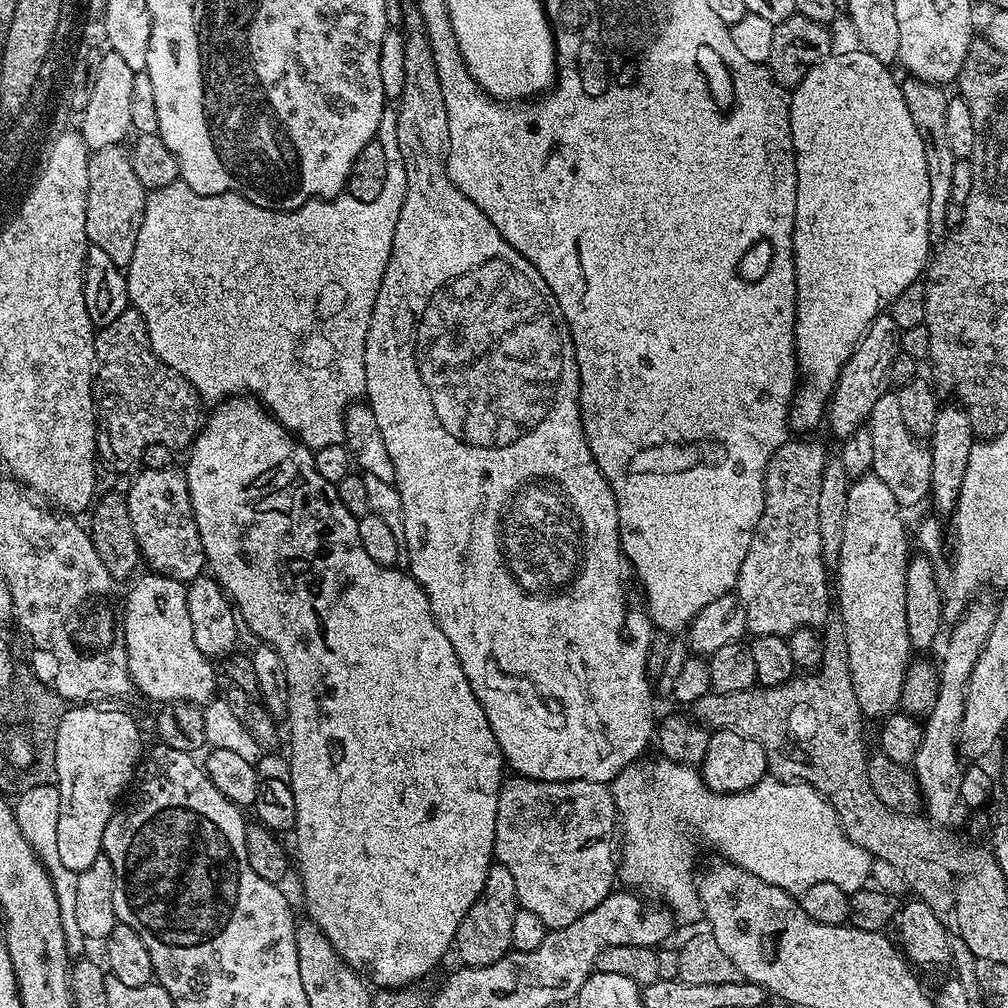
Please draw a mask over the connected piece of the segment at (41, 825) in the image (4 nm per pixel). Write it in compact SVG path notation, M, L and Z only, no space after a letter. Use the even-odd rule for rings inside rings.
M46 785L28 786L25 789L25 792L17 800L14 800L16 821L26 838L26 842L30 842L34 854L44 863L44 869L48 871L48 877L52 879L54 894L58 898L58 910L60 911L60 921L62 922L67 949L69 953L76 954L80 947L85 947L86 941L82 930L78 930L78 917L74 915L76 912L76 902L78 902L78 875L70 870L66 870L66 866L62 864L62 858L58 856L58 802L60 801L60 793L56 791L55 787L48 787Z

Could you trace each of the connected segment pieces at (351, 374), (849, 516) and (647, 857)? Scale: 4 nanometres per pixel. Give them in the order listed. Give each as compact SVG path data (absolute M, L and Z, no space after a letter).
M385 110L382 114L376 137L385 151L386 179L374 202L358 202L358 198L341 194L330 200L307 200L293 212L277 212L274 208L259 208L238 192L203 196L182 182L151 189L144 201L142 226L134 246L134 258L130 258L126 269L128 299L131 307L142 314L144 332L148 335L153 354L167 368L172 368L182 378L186 378L201 401L219 402L230 396L251 394L276 417L280 425L295 434L301 444L313 450L344 444L344 411L357 403L366 390L366 334L370 330L370 314L382 286L382 274L386 274L394 242L394 226L398 226L406 190L406 168L398 147L397 114L394 110Z
M869 474L867 476L857 476L853 479L850 486L850 494L846 494L846 527L844 534L842 534L840 561L834 569L834 592L838 597L838 618L844 623L844 629L846 630L848 665L850 666L850 678L854 682L854 694L858 698L858 706L861 713L868 718L871 718L871 716L887 718L897 711L900 695L902 694L902 682L910 663L908 652L911 653L913 651L912 643L908 637L908 627L906 626L906 570L908 569L910 551L908 552L908 534L904 530L904 520L900 517L900 512L902 513L902 505L896 501L892 491L887 488L886 482L882 482L882 478Z
M656 758L653 764L644 763L627 764L610 785L619 816L618 824L622 829L618 876L628 883L625 885L649 897L661 896L665 900L661 901L677 921L699 921L702 916L694 872L692 876L692 832L714 851L721 852L727 863L738 865L742 870L762 878L762 882L778 886L783 892L799 894L818 882L834 882L834 886L851 894L869 883L873 857L846 838L836 811L808 784L765 778L745 792L712 792L693 765L675 764L663 758Z

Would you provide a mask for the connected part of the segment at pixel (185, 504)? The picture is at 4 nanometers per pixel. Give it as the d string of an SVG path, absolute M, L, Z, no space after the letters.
M173 466L166 470L150 470L144 468L132 480L132 485L126 488L130 522L134 530L134 538L140 547L140 558L145 565L149 564L151 571L158 576L169 576L181 582L196 580L206 568L202 538L198 534L198 526L192 509L192 499L188 489L188 477L185 469Z

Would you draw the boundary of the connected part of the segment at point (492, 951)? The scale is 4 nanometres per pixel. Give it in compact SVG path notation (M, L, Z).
M493 863L486 874L486 882L482 882L482 894L466 910L466 918L456 931L454 952L460 955L459 963L465 968L477 968L478 966L490 966L498 962L507 952L512 951L510 933L514 926L514 914L518 911L516 891L514 890L514 878L506 866Z

